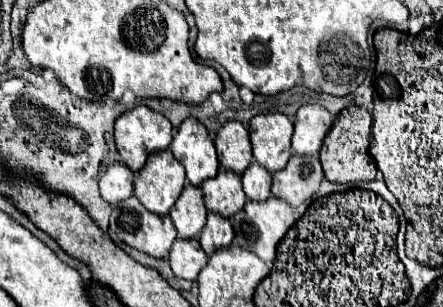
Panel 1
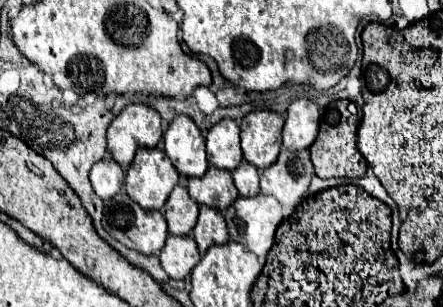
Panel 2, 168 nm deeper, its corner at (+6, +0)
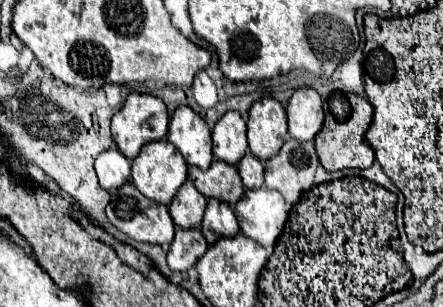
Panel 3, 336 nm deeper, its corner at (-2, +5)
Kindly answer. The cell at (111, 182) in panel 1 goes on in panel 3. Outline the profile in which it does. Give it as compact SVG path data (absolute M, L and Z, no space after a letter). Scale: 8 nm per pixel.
M110 148L96 158L96 174L102 188L116 190L130 182L130 160L120 150Z

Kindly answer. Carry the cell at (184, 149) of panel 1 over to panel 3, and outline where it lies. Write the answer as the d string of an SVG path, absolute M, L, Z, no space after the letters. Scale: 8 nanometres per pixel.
M178 106L168 128L168 140L180 150L190 166L210 168L212 138L208 124L190 108Z

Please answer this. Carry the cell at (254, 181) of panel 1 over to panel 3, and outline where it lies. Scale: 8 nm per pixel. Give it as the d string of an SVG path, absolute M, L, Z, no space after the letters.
M246 154L240 164L238 164L238 170L240 170L240 176L242 176L242 182L246 188L254 190L254 188L262 188L264 184L264 166L262 162L252 156L252 154Z

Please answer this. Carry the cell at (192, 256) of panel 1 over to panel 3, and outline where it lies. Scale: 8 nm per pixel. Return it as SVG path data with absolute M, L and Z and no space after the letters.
M176 228L176 236L168 250L168 266L178 272L190 270L200 256L208 250L208 244L198 228Z

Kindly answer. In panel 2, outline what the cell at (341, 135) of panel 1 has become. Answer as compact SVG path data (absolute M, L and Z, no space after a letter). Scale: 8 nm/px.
M334 101L324 109L324 113L320 117L318 137L310 147L312 163L314 163L318 177L322 177L322 179L328 179L328 177L356 179L366 173L368 163L356 145L356 131L358 131L360 121L362 121L362 111L350 101Z

